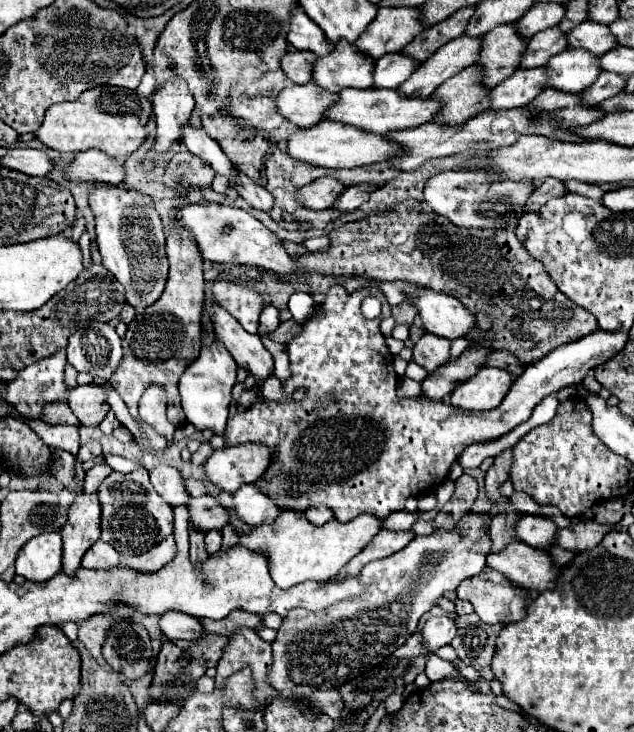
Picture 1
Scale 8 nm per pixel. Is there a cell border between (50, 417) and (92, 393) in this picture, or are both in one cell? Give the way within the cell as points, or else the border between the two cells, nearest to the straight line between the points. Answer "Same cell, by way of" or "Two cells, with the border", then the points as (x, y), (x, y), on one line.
Two cells, with the border (68, 401), (70, 409), (73, 411), (73, 414), (77, 416), (78, 421), (81, 422), (82, 426)

